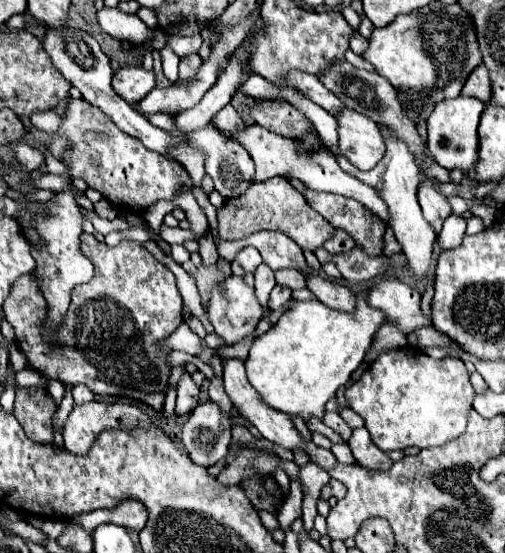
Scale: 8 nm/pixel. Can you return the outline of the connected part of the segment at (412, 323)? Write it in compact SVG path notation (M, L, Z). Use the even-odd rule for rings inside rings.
M390 277L388 281L378 281L368 293L368 303L386 313L388 321L398 325L404 333L418 327L430 327L432 321L422 313L420 293L408 283Z

